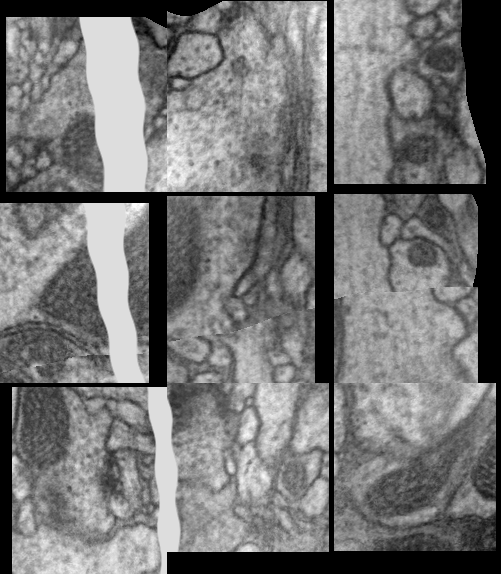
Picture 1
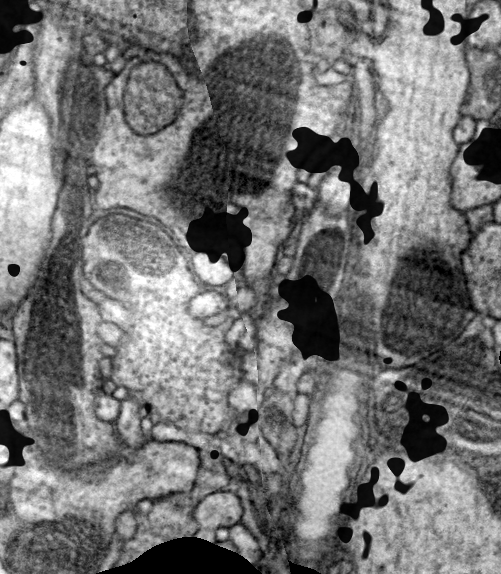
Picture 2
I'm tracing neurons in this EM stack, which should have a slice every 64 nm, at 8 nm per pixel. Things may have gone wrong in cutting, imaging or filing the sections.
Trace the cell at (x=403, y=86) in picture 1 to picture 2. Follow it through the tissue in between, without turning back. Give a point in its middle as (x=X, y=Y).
(x=488, y=28)

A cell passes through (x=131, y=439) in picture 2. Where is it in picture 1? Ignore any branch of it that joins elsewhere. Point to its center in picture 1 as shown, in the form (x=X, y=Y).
(x=130, y=476)

